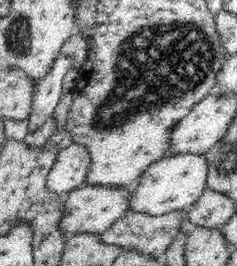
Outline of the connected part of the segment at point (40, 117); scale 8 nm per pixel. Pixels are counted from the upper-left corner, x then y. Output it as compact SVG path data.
M57 55L52 67L36 85L35 94L33 94L33 106L31 106L31 114L29 114L29 132L40 127L54 114L63 94L63 79L73 69L73 55Z

